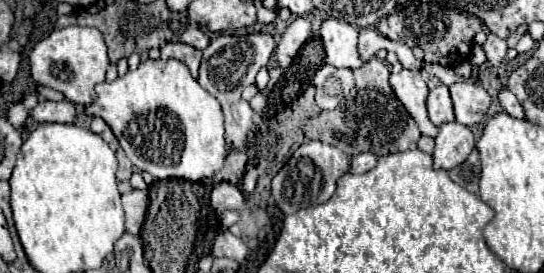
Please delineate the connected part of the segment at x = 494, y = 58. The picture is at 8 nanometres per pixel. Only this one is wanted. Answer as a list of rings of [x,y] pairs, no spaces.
[[[489,33],[487,41],[483,43],[483,51],[485,51],[487,63],[493,65],[493,67],[499,67],[505,61],[505,55],[507,55],[507,43],[505,43],[505,39]]]

